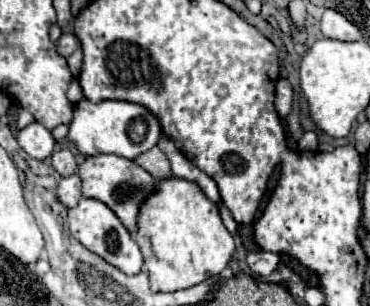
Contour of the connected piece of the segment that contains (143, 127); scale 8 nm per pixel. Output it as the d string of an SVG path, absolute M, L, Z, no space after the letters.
M82 99L78 105L74 105L74 121L70 123L68 141L72 141L78 151L86 157L90 155L118 155L126 159L136 159L144 151L152 149L160 139L160 123L158 119L148 113L142 105L126 103L126 101L100 101L92 103L88 99Z

